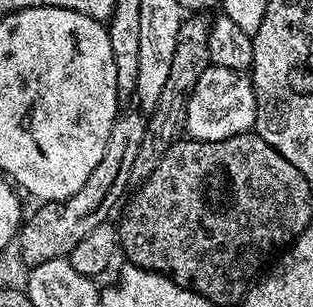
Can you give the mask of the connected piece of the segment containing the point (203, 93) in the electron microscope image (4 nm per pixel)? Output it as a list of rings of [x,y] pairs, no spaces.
[[[210,64],[206,67],[189,96],[184,132],[195,141],[222,141],[240,133],[248,133],[256,124],[257,100],[250,80],[225,66]]]

